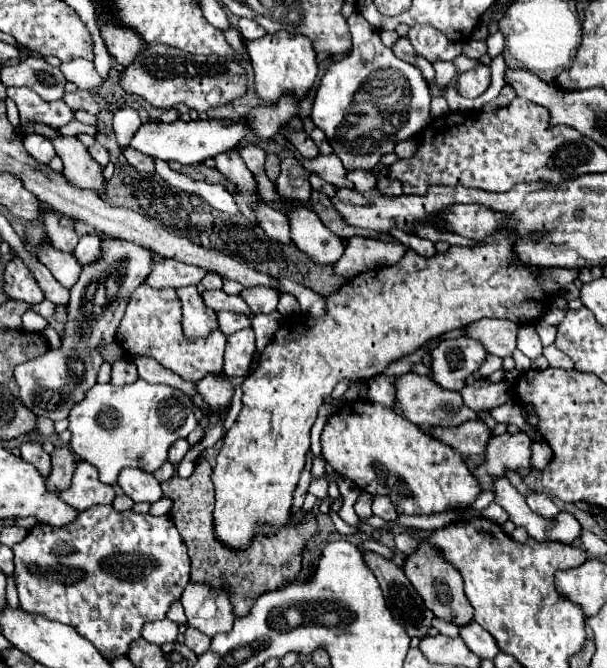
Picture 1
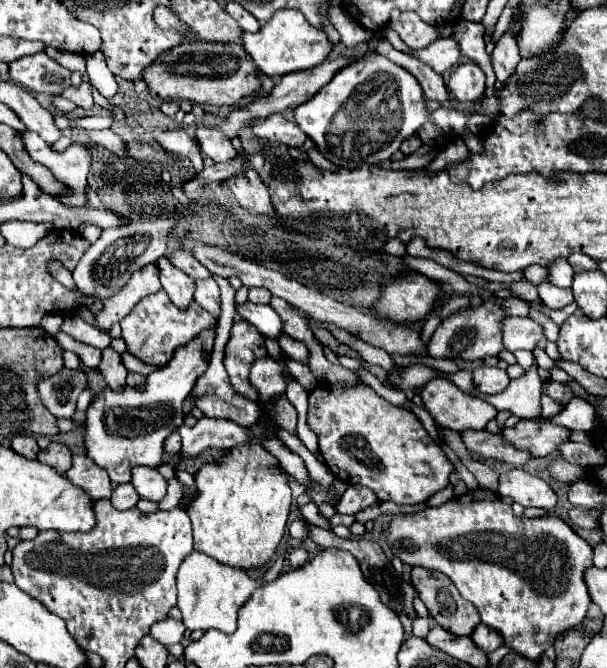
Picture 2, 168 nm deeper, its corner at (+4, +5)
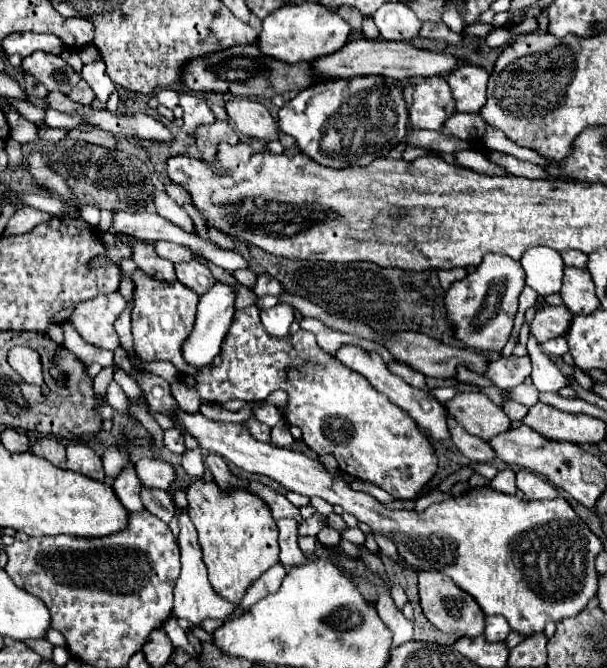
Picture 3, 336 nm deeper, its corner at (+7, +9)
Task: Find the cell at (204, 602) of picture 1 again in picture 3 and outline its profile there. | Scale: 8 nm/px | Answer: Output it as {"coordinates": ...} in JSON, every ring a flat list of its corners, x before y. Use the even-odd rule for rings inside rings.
{"coordinates":[[174,504,176,512,178,512,178,526,180,526,180,536,178,536,178,544,180,544,180,556,182,556,182,572,180,578,176,582,174,588,174,616,176,618,186,618,192,624,200,624,206,618,216,618,216,620,224,620,232,614,232,610,236,608,236,604,226,602,224,598,220,598,210,582,208,582,208,574,206,574,206,566,202,562,202,550,198,546,198,538,196,538,196,528,192,524,192,520,188,518,188,508,178,510,178,506]]}

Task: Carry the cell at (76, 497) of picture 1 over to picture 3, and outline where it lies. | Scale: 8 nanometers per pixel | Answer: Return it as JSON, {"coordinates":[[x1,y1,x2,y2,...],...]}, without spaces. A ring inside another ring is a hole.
{"coordinates":[[84,444,66,446,66,468,100,482,104,480,104,468,102,468,100,456]]}

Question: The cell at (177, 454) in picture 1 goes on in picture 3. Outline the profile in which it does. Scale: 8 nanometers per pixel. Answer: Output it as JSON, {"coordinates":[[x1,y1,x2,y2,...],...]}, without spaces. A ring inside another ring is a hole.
{"coordinates":[[170,428,164,430,164,446,174,452,174,454,184,454,186,452,186,444,184,444,184,436,178,428]]}

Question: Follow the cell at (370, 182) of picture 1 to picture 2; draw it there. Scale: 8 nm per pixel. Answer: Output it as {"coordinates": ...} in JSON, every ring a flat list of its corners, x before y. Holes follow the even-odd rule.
{"coordinates":[[313,148,313,150,309,150,307,152,307,156,311,162,317,166,318,168,321,168,321,170,331,170,331,171,338,171,341,167,333,164,331,161,325,158,321,154,321,152,317,151,316,148]]}

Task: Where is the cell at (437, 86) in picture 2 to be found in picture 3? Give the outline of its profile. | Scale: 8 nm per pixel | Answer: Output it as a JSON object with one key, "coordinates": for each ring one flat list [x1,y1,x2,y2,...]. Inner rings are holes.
{"coordinates":[[432,76,414,84,414,104,410,108,414,128,440,130,452,112,454,102,444,78]]}

